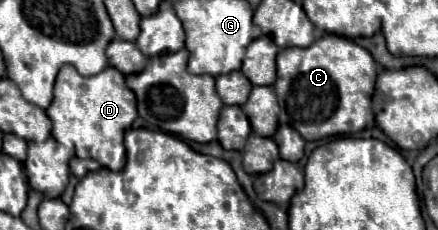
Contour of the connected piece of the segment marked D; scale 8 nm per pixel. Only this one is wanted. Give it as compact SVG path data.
M64 65L56 77L54 101L46 109L52 121L50 137L64 147L74 149L74 157L96 159L110 171L120 171L126 163L124 131L138 117L136 95L126 87L124 75L118 69L106 67L98 75L84 77L72 65Z

